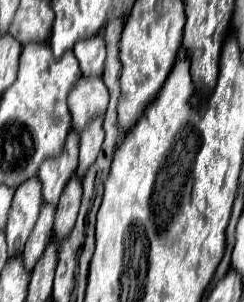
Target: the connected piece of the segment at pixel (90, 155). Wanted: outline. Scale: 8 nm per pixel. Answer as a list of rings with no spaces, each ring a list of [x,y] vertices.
[[[94,119],[82,133],[80,133],[80,163],[78,163],[78,171],[76,175],[82,179],[88,171],[88,167],[96,161],[100,149],[102,149],[102,141],[104,141],[104,129],[102,129],[102,119]]]

